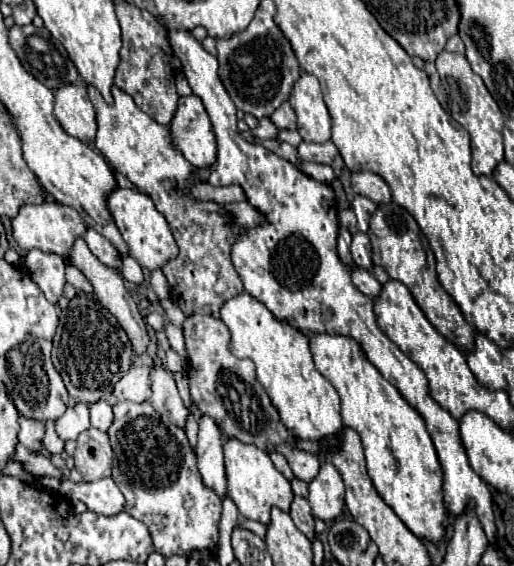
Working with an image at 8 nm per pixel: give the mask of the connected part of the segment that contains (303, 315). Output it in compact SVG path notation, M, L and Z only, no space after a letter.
M166 28L166 32L174 56L182 60L184 76L192 92L208 110L218 140L218 160L214 164L214 172L208 176L208 182L212 186L242 186L248 202L266 216L264 226L246 230L246 236L240 236L240 240L232 246L232 264L244 282L244 290L262 302L280 322L288 322L302 332L348 334L362 344L366 358L426 420L428 434L444 472L442 496L448 514L458 518L466 512L466 508L474 508L488 544L496 544L490 490L470 466L460 440L458 422L430 396L424 372L380 330L374 314L374 302L352 284L354 266L348 266L338 258L338 208L334 190L308 178L288 160L276 156L264 146L242 140L236 128L236 106L218 76L218 60L202 48L190 30Z

